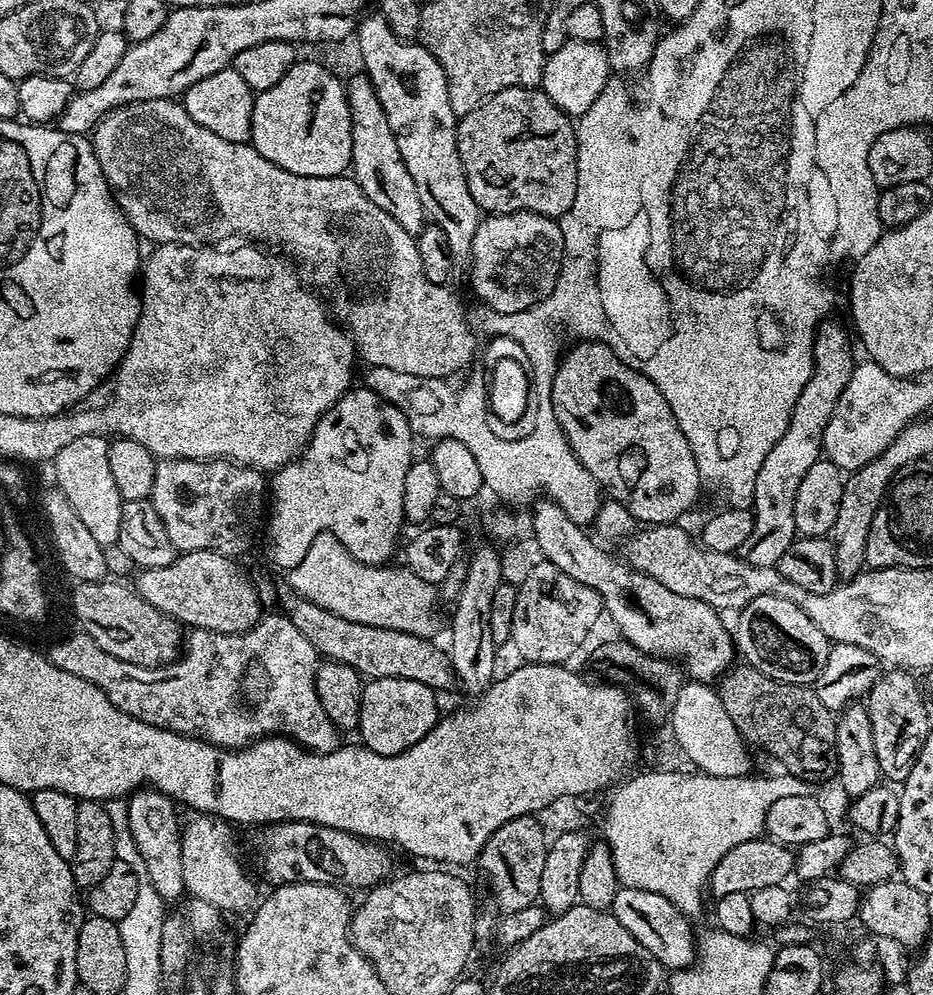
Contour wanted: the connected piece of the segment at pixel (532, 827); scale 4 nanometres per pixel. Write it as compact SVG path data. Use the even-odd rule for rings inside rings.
M535 815L514 818L498 830L486 842L480 851L478 867L484 871L488 879L488 888L501 908L501 913L523 910L535 905L540 899L540 883L542 882L542 865L546 863L549 841L544 840L544 828Z

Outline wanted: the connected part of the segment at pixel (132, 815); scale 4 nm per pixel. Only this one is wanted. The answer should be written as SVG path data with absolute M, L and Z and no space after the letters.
M143 787L127 797L128 829L134 834L138 845L138 854L146 862L146 874L149 882L158 890L165 902L172 902L185 895L182 876L182 846L180 836L182 820L176 817L177 805L171 796L157 792L155 788Z

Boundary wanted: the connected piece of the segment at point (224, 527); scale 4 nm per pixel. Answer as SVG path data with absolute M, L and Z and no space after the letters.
M157 459L150 499L177 553L210 550L240 558L243 552L251 550L256 527L262 524L266 476L259 468L246 468L231 460Z

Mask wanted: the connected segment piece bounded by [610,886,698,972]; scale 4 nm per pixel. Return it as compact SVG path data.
M622 886L615 894L610 912L634 938L638 939L638 942L642 943L642 946L645 946L652 959L663 969L666 967L672 972L680 971L681 968L688 968L695 963L698 940L692 930L693 923L662 894Z

